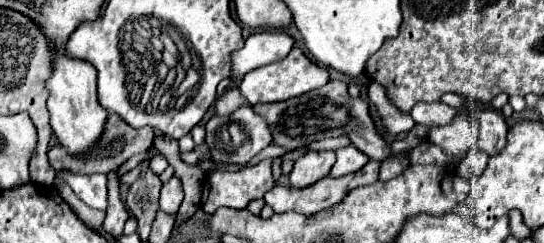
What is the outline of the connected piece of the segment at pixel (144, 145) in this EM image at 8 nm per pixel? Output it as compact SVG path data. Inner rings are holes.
M109 114L107 118L107 126L103 130L103 138L99 138L99 144L95 142L95 150L91 150L91 154L83 154L83 158L73 158L73 154L67 154L67 150L63 150L63 146L55 144L47 150L49 156L49 164L53 166L55 172L63 172L63 170L73 170L73 174L95 174L95 172L109 172L119 168L123 162L127 162L127 158L131 158L133 154L145 152L147 148L151 148L153 144L153 128L131 128L127 126L127 122L123 122L117 114Z

